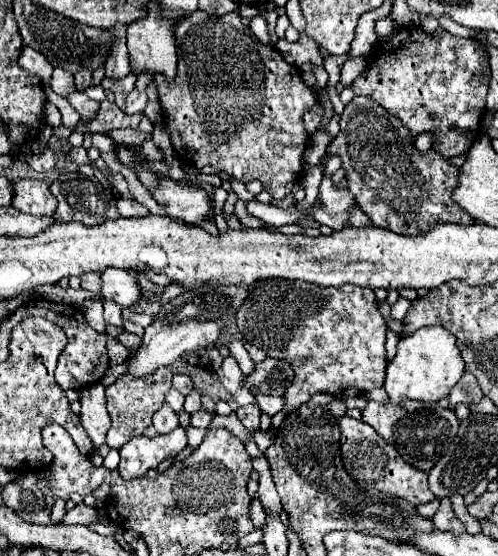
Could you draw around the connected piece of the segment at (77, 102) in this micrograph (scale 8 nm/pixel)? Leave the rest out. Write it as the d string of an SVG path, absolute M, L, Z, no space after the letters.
M79 90L67 94L67 100L69 100L69 104L81 114L81 118L91 118L91 120L93 120L95 114L97 114L97 110L99 110L99 102L87 98L87 96L85 96L83 92L79 92Z

